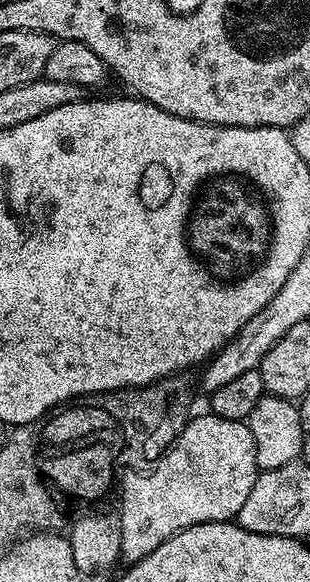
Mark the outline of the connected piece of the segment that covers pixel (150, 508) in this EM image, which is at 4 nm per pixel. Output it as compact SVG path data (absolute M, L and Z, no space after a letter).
M208 411L205 412L205 417L193 416L172 448L151 468L147 471L128 471L125 474L124 482L123 477L119 482L118 524L122 527L120 556L125 562L131 563L141 561L150 555L150 551L154 551L154 547L166 543L166 539L186 527L211 521L232 521L236 513L242 511L242 503L246 503L250 487L254 487L258 476L254 435L247 423L222 419Z

